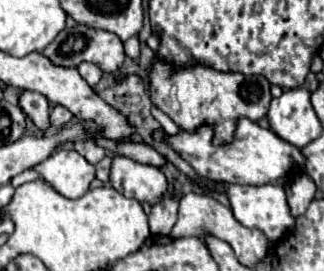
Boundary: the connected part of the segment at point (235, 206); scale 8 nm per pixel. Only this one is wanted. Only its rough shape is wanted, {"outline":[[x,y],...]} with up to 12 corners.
{"outline":[[224,183],[234,219],[280,239],[294,227],[282,187]]}

